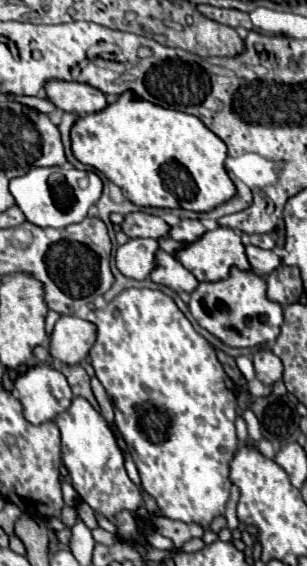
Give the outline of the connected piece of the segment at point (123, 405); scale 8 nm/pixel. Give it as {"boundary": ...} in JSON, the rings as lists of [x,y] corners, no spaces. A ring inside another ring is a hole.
{"boundary":[[[131,288],[131,290],[125,290],[121,292],[115,300],[111,300],[103,310],[93,310],[87,314],[87,322],[95,324],[97,328],[97,340],[89,352],[91,356],[91,364],[95,368],[95,374],[99,378],[99,382],[103,384],[103,388],[107,390],[111,402],[113,402],[113,408],[115,408],[115,424],[127,444],[127,450],[129,454],[133,456],[135,460],[135,466],[139,470],[139,476],[141,476],[141,486],[157,500],[161,512],[171,518],[171,520],[181,520],[181,522],[187,522],[187,524],[199,524],[203,528],[209,528],[211,520],[217,518],[217,516],[223,516],[225,512],[225,504],[231,496],[231,482],[229,482],[229,462],[231,462],[231,456],[235,454],[235,448],[237,448],[237,434],[235,434],[235,418],[237,418],[237,400],[235,400],[235,394],[233,394],[233,380],[225,374],[223,366],[219,364],[217,356],[215,356],[215,350],[213,346],[203,338],[199,336],[191,322],[183,316],[183,312],[177,308],[177,304],[165,296],[163,292],[159,290],[149,290],[149,288]]]}

